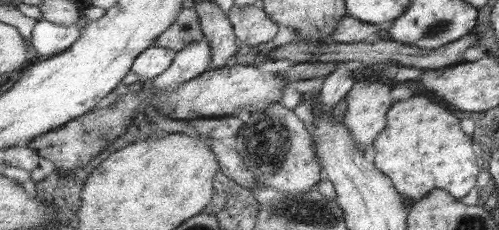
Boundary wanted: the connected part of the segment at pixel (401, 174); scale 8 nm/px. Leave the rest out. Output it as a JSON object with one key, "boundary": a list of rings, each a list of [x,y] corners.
{"boundary":[[[416,93],[408,101],[394,103],[387,115],[387,126],[373,143],[374,163],[395,183],[396,189],[405,197],[424,199],[432,189],[446,189],[456,199],[466,197],[476,186],[482,171],[481,161],[472,149],[472,137],[462,131],[460,117],[446,103],[433,96]]]}

